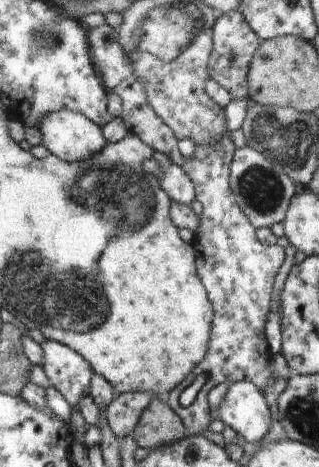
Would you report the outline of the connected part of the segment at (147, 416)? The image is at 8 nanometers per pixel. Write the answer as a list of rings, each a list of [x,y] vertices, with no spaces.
[[[157,397],[151,398],[132,432],[137,447],[151,449],[177,442],[189,434],[177,413]]]

